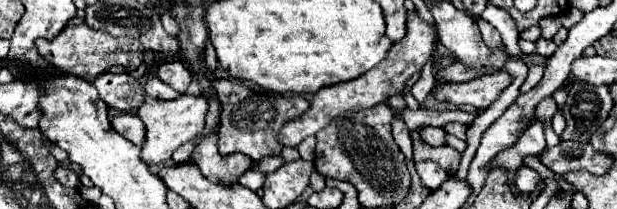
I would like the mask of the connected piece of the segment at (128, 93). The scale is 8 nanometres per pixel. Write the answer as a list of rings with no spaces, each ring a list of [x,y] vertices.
[[[114,73],[98,75],[98,79],[94,81],[94,87],[98,89],[100,99],[106,101],[106,105],[112,109],[130,111],[130,109],[138,109],[140,103],[144,103],[138,79],[126,73],[124,75],[114,75]]]

